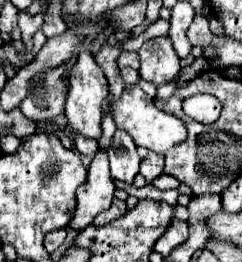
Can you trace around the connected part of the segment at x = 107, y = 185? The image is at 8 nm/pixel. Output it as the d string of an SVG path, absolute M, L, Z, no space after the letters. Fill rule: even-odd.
M99 149L89 165L87 183L81 187L81 191L77 191L77 211L69 227L73 227L75 231L81 231L87 225L91 225L97 213L111 207L115 189L117 189L115 179L109 173L107 149Z

